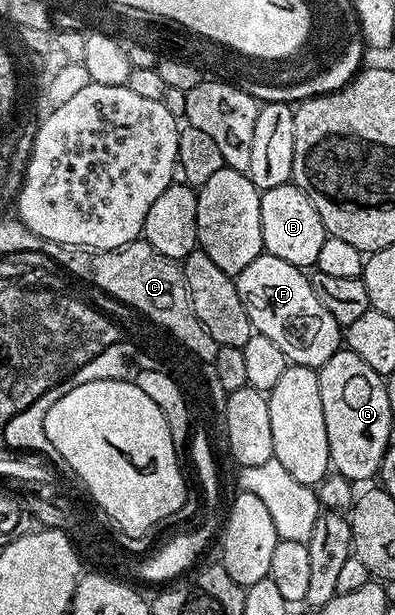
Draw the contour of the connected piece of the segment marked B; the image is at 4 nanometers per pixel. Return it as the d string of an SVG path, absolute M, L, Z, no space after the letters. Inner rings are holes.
M289 181L260 192L260 220L267 254L282 257L282 261L290 261L290 265L301 269L315 268L326 232L318 209L314 209L310 197L306 197L300 187Z

